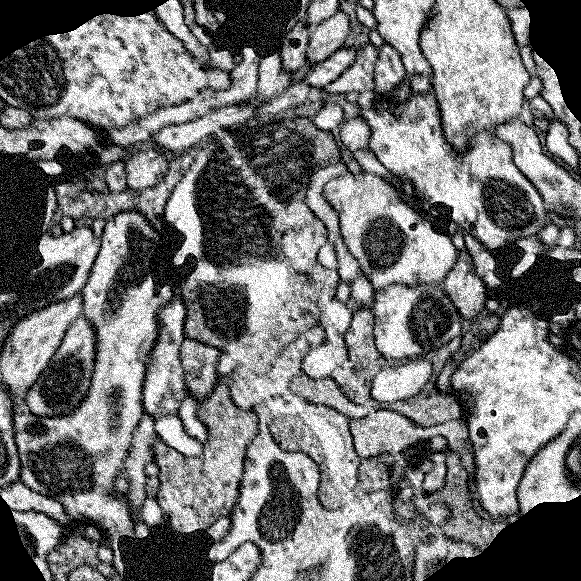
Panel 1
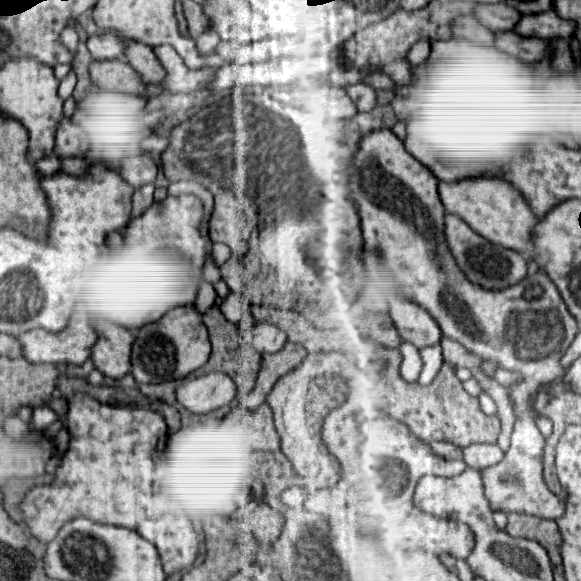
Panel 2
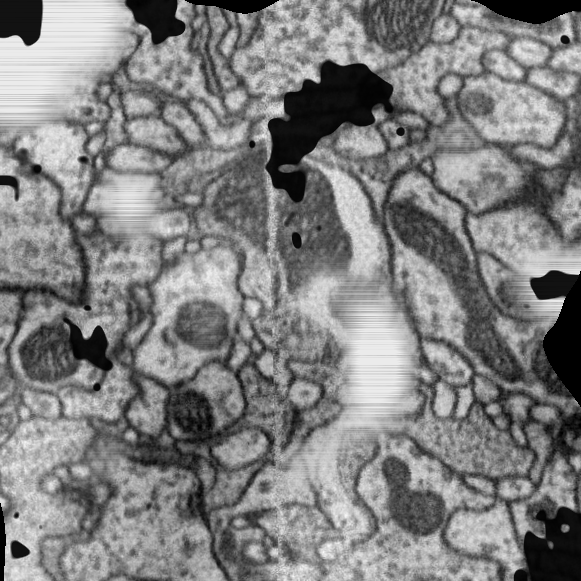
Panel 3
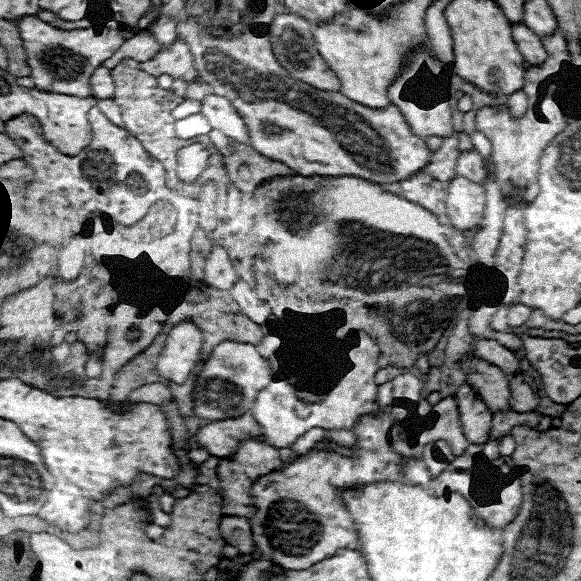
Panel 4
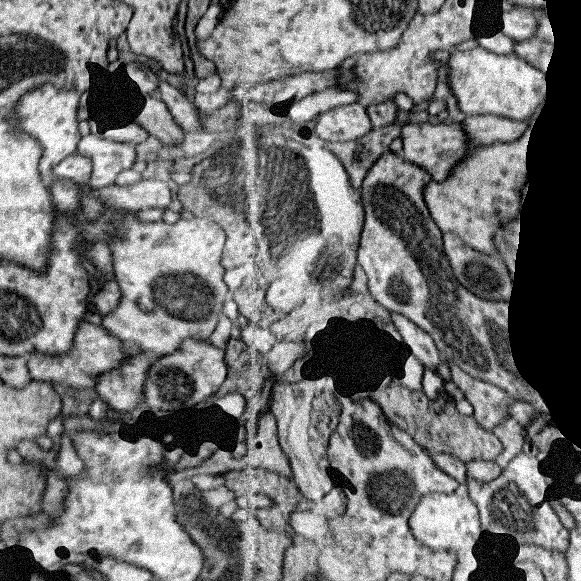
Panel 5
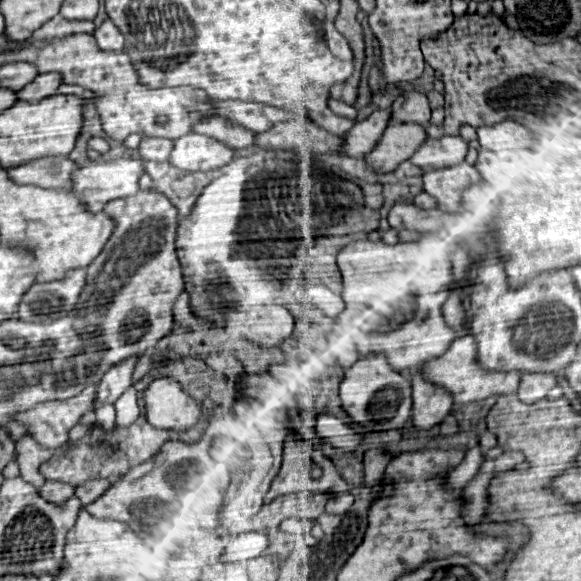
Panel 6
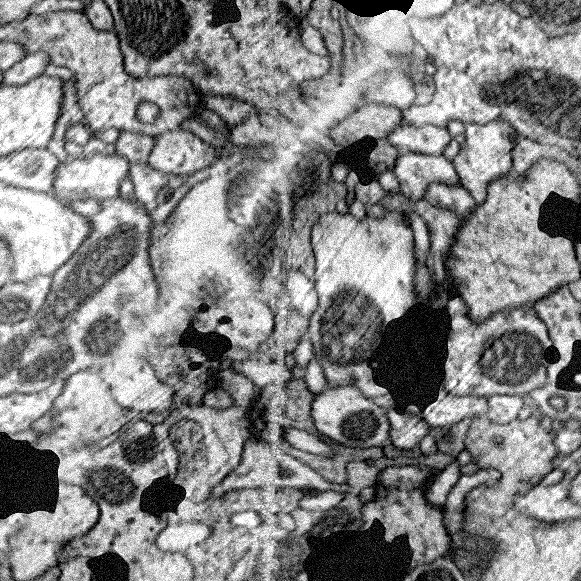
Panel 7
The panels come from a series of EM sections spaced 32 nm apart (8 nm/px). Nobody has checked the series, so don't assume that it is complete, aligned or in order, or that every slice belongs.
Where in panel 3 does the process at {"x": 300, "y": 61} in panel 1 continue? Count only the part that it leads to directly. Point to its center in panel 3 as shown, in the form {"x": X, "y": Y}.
{"x": 174, "y": 114}

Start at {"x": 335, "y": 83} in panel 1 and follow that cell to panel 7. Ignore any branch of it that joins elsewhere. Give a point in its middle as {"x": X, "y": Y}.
{"x": 413, "y": 170}

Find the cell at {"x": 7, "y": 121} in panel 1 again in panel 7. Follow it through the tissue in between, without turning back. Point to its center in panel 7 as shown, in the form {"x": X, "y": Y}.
{"x": 100, "y": 15}

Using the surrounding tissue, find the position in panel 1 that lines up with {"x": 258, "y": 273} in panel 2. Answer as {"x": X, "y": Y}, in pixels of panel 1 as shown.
{"x": 299, "y": 295}

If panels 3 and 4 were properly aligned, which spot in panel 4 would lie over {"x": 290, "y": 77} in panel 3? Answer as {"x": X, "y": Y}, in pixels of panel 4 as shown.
{"x": 540, "y": 264}

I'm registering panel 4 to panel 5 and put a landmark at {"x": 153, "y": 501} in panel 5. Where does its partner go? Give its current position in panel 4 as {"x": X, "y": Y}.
{"x": 82, "y": 414}

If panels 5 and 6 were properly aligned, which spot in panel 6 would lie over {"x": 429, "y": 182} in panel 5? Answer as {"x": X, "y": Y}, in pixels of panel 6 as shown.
{"x": 103, "y": 218}

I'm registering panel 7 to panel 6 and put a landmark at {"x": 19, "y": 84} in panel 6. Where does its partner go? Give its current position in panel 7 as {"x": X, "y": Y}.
{"x": 10, "y": 64}

